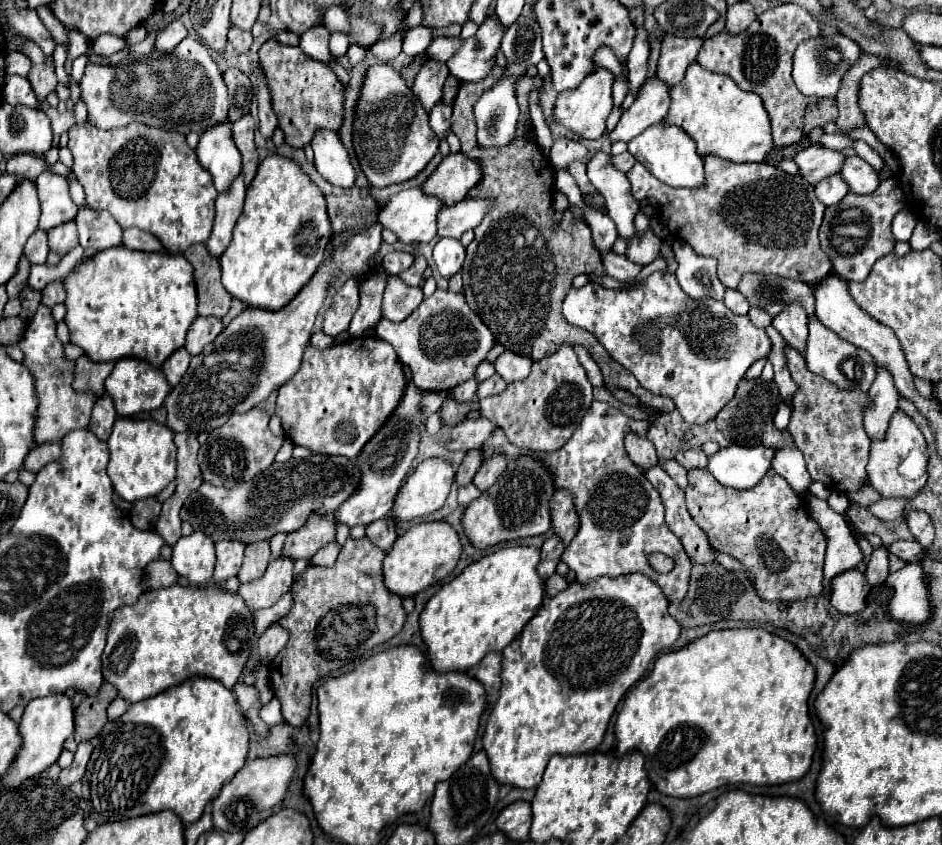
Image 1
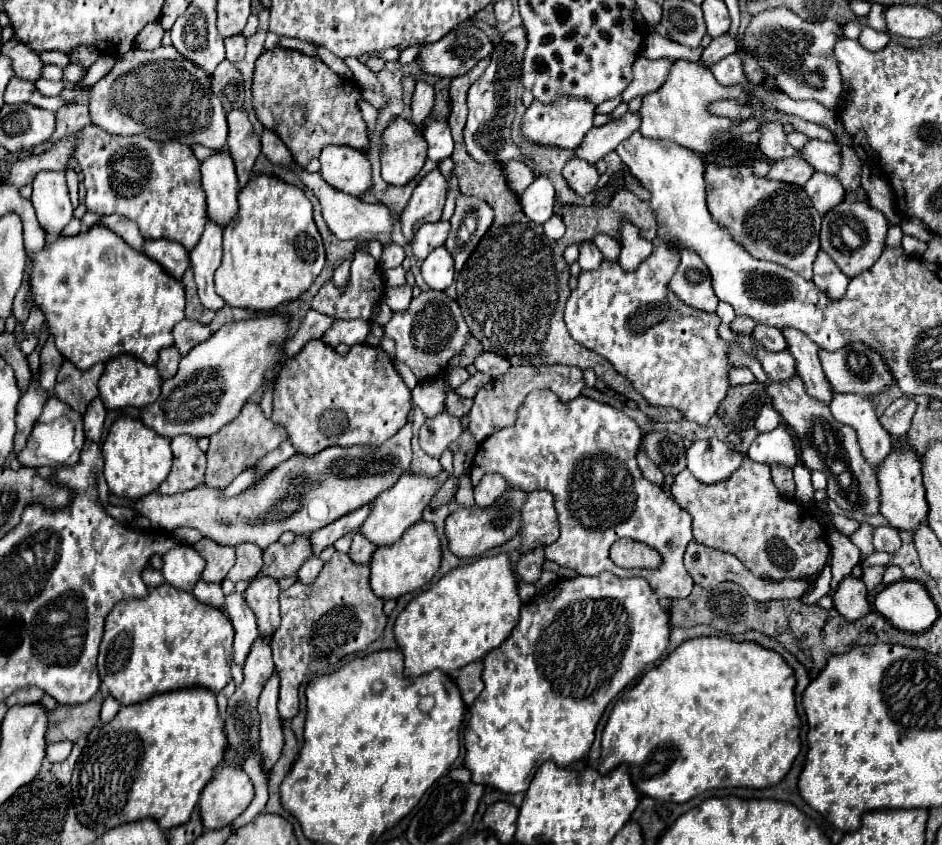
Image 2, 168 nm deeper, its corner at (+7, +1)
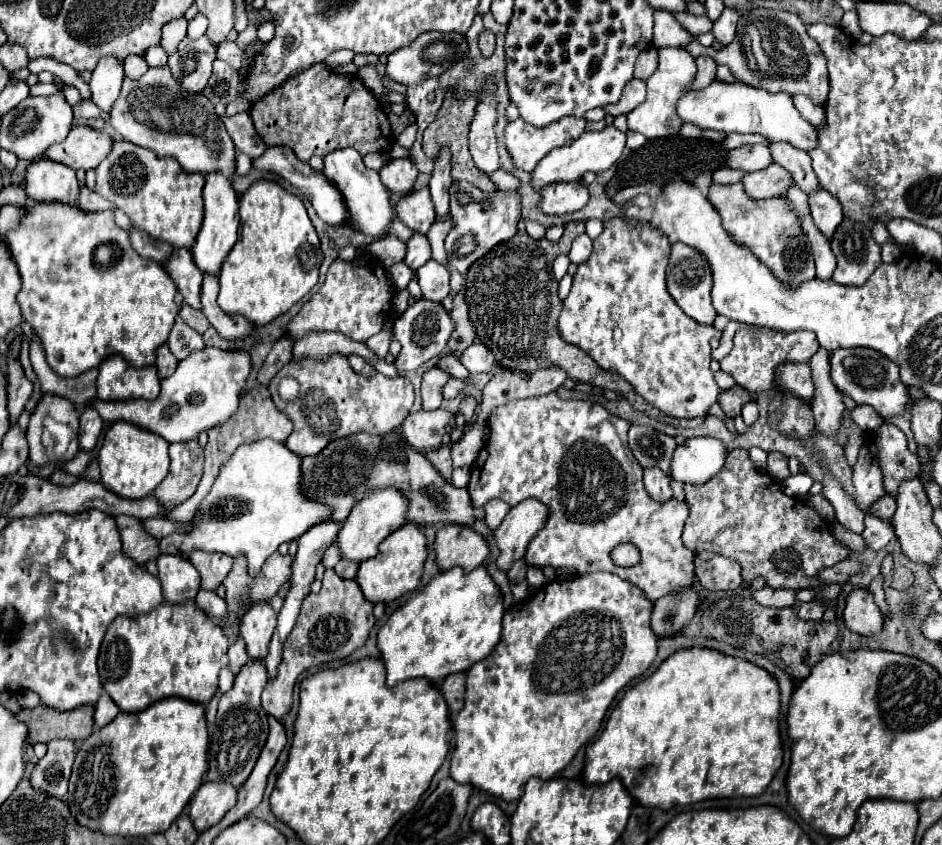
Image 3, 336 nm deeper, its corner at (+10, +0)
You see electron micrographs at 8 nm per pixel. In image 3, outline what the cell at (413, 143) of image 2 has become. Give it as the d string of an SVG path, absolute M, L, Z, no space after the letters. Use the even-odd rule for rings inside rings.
M393 159L379 171L379 175L387 191L405 195L413 191L419 171L411 159Z

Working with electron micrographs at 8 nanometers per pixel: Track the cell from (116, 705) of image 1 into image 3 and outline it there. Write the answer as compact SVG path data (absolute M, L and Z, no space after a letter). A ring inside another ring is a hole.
M101 693L99 701L95 705L95 727L101 729L105 723L113 721L117 717L117 713L119 713L119 709L113 703L113 699L107 693Z

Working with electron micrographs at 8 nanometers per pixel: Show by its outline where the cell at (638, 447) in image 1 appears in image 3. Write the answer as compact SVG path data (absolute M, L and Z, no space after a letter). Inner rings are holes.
M645 469L645 491L657 503L665 503L673 499L673 491L669 487L669 477L661 469Z

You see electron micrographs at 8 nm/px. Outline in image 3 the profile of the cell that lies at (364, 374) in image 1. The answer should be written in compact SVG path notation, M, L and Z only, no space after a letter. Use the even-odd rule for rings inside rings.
M333 355L325 361L291 361L285 365L269 383L271 397L281 413L285 413L295 429L291 437L287 439L287 447L299 455L317 455L321 449L325 449L333 439L351 435L351 433L389 433L393 429L401 427L401 421L409 415L409 409L415 401L413 383L399 375L395 379L385 377L381 373L375 373L373 377L363 377L355 373L343 355ZM283 377L293 377L299 381L299 395L293 401L283 401L277 393L279 381Z

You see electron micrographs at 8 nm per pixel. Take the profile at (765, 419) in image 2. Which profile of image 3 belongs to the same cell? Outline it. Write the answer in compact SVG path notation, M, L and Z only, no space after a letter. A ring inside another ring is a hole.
M749 401L749 405L745 405L745 409L741 411L741 415L743 415L743 419L745 419L745 425L753 425L753 423L757 421L757 417L759 417L759 407L757 407L757 403L755 403L755 401Z

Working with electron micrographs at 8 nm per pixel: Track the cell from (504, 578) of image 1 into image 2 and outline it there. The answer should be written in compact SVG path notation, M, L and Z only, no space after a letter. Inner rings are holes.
M506 552L496 556L484 556L472 564L450 570L436 584L432 584L430 590L416 596L396 620L394 636L404 654L406 676L422 676L432 670L452 674L470 662L482 660L490 650L494 650L508 638L508 634L516 626L516 620L520 620L520 608L522 598L518 594L518 580L512 560Z

